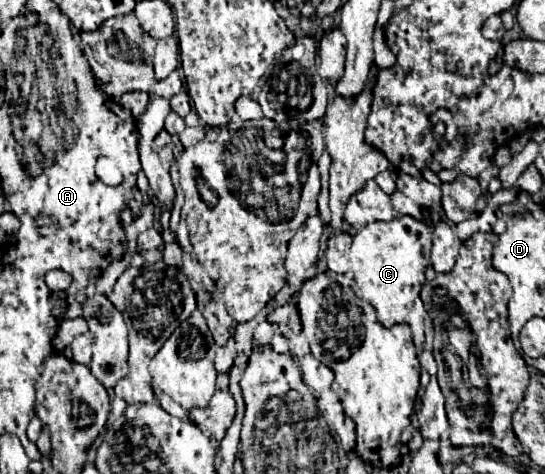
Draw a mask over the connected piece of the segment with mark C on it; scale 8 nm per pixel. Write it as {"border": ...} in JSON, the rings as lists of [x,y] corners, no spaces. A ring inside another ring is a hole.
{"border":[[[397,216],[391,222],[367,224],[353,236],[347,252],[353,282],[361,298],[375,310],[377,322],[383,328],[401,324],[411,310],[413,300],[420,296],[421,284],[426,282],[426,266],[423,265],[430,265],[427,258],[430,250],[431,228],[409,216]]]}

